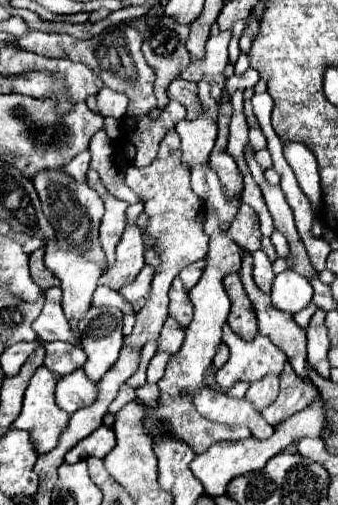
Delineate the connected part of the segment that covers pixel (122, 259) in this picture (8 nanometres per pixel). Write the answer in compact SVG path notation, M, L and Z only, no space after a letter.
M127 224L117 245L117 261L99 277L99 285L121 289L123 285L133 283L133 279L145 265L144 253L145 246L140 229L136 225Z

